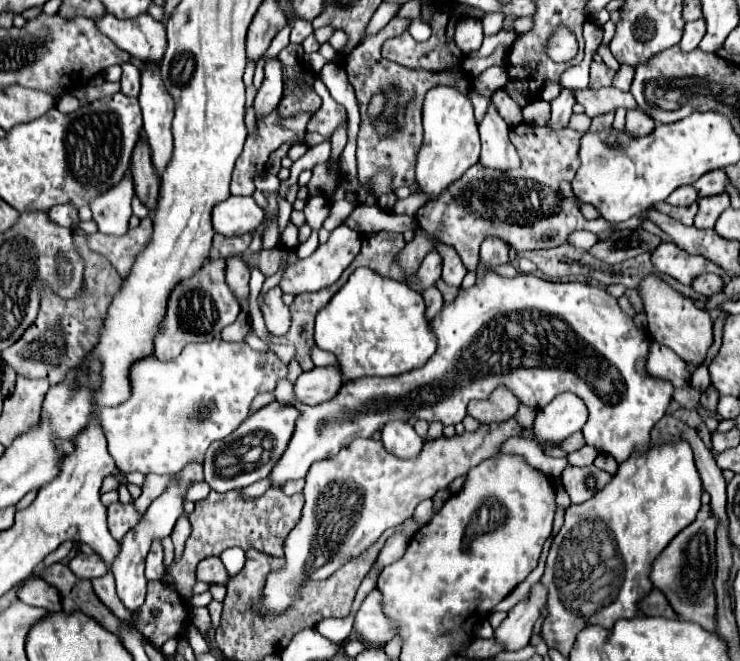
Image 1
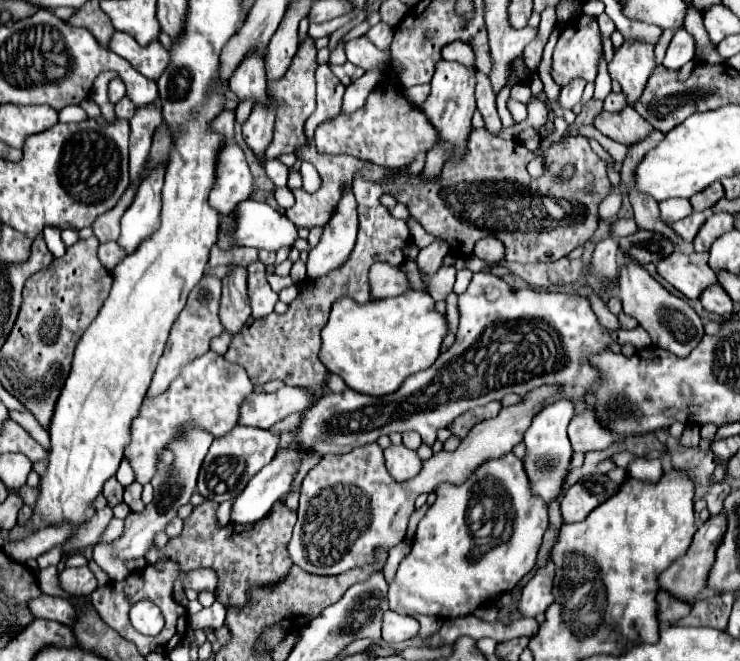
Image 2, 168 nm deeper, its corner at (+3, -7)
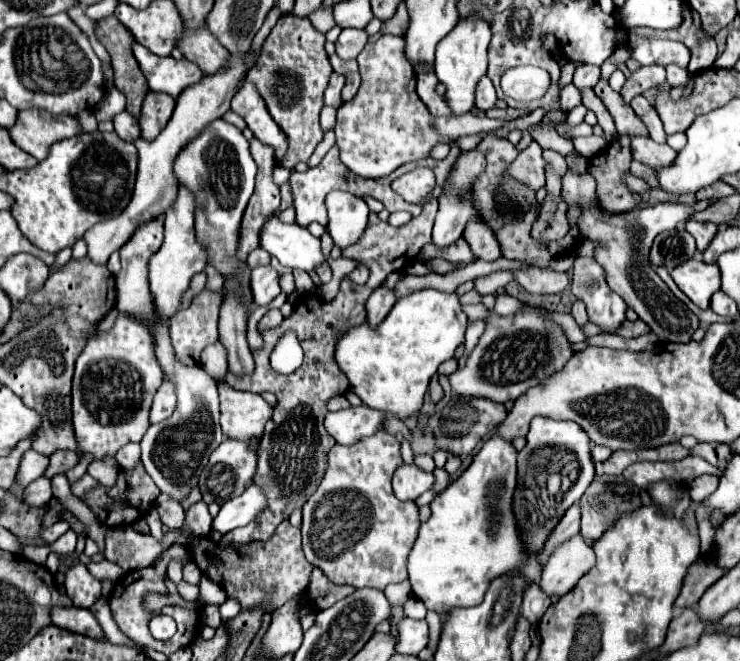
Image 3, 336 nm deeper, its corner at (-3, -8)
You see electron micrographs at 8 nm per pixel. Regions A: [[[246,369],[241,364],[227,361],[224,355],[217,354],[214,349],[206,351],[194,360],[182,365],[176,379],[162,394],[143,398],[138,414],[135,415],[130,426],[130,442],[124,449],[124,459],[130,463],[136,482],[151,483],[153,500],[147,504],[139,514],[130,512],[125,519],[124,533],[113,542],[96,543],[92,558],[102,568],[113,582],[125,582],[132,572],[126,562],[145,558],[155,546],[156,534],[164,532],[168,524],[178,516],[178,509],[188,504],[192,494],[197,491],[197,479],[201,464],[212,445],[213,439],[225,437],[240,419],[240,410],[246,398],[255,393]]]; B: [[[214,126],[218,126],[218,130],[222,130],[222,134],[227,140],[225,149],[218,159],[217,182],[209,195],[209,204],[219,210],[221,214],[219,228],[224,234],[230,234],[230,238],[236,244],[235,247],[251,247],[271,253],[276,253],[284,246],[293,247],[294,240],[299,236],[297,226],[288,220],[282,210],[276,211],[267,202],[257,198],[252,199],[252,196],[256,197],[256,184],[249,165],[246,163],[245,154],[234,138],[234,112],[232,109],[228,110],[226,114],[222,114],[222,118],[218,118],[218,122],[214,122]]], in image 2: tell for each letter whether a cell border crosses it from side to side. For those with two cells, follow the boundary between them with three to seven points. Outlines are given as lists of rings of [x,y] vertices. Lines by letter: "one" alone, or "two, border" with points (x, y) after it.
A: two, border (213, 438), (204, 429), (191, 428), (160, 456), (160, 462), (151, 478), (151, 482)
B: two, border (251, 199), (248, 198), (240, 201), (233, 208), (221, 214)

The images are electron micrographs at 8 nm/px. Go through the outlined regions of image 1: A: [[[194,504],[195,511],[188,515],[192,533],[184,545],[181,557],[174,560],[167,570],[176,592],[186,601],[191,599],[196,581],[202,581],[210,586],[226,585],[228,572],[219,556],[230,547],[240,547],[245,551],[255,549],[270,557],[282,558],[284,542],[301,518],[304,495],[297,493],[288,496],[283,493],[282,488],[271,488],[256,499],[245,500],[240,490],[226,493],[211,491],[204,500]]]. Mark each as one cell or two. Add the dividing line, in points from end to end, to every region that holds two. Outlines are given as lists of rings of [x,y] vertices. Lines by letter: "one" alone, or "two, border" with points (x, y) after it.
A: two, border (218, 556), (206, 556), (196, 566), (195, 577), (197, 580)

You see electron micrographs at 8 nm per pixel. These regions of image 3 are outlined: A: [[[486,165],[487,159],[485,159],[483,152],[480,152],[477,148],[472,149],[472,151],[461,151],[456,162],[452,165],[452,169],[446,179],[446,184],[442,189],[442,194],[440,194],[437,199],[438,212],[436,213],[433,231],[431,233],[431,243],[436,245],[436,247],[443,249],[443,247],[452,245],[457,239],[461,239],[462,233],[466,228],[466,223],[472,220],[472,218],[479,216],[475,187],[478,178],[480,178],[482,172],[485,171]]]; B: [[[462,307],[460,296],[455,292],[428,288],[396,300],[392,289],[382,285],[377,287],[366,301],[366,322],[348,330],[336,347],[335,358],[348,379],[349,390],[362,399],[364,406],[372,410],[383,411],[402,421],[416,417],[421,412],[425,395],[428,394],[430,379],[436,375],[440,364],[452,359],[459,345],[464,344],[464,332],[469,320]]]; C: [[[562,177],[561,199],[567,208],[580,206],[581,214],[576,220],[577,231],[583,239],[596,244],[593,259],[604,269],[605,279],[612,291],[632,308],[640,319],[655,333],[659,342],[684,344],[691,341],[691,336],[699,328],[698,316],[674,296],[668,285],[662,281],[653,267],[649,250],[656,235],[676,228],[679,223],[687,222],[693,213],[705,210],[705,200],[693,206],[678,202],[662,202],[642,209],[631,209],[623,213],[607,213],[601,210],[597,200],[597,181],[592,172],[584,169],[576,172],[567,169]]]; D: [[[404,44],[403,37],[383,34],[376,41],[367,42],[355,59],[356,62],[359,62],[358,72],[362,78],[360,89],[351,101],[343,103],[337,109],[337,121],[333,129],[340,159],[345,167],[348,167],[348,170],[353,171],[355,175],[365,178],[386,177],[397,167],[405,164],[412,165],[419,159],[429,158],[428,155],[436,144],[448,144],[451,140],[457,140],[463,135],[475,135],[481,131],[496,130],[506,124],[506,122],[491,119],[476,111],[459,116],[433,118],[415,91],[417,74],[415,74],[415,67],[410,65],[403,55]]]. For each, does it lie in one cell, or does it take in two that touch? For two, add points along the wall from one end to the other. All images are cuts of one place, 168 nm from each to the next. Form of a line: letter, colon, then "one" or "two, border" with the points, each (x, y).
A: one
B: two, border (397, 300), (376, 327), (369, 326), (364, 322)
C: one
D: one

